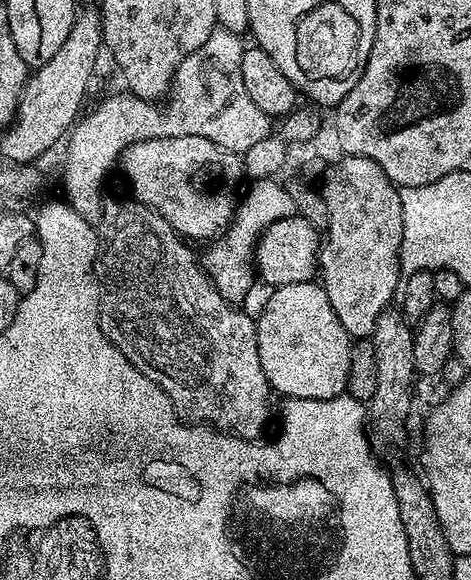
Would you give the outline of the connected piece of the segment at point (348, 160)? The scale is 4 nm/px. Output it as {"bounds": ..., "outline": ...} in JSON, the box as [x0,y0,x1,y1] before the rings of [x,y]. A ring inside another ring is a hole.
{"bounds":[319,155,403,337],"outline":[[[345,155],[324,176],[323,194],[327,201],[329,226],[323,235],[323,246],[319,251],[319,279],[335,314],[342,322],[343,328],[350,337],[369,337],[375,329],[375,321],[384,311],[390,310],[392,301],[399,291],[402,282],[401,242],[403,241],[403,205],[401,191],[367,157]]]}

